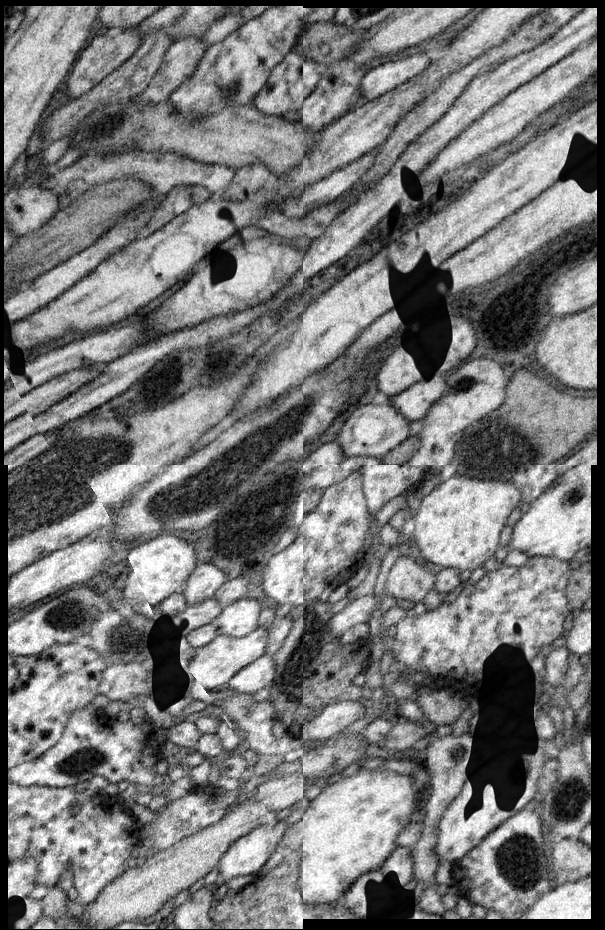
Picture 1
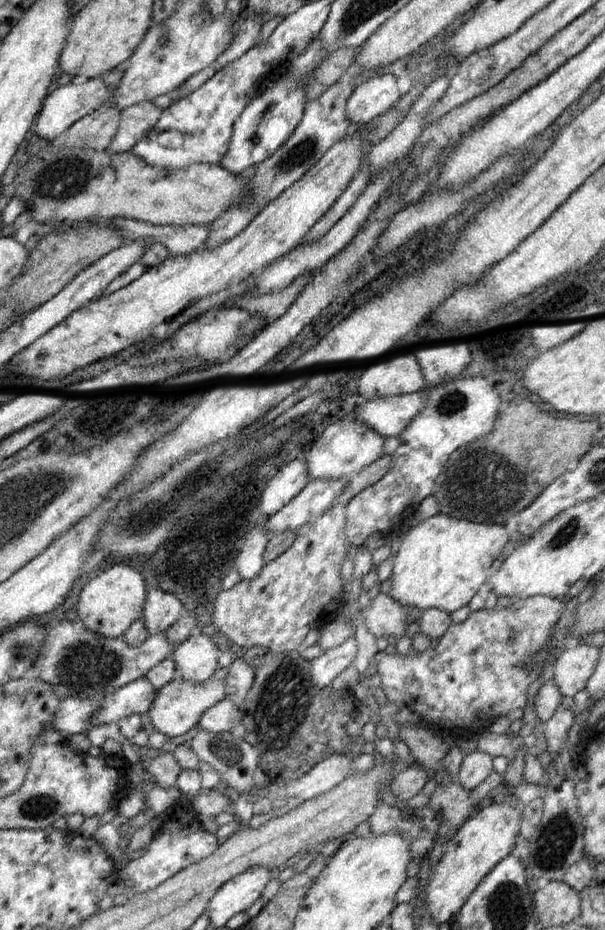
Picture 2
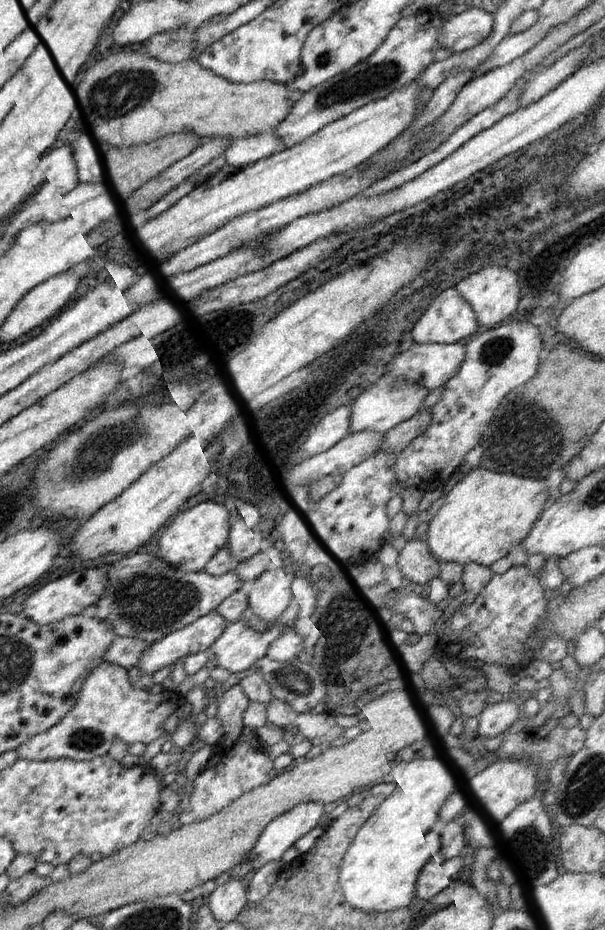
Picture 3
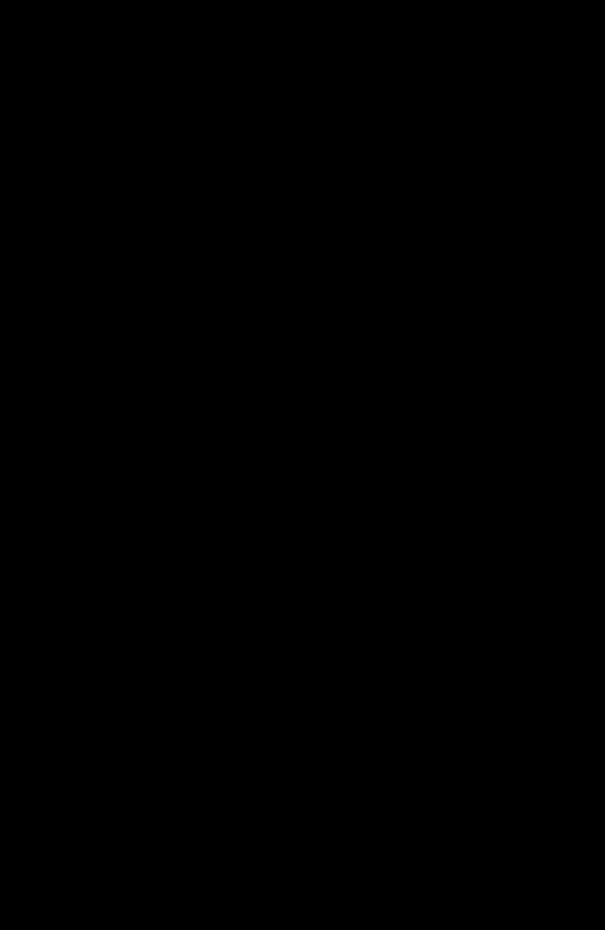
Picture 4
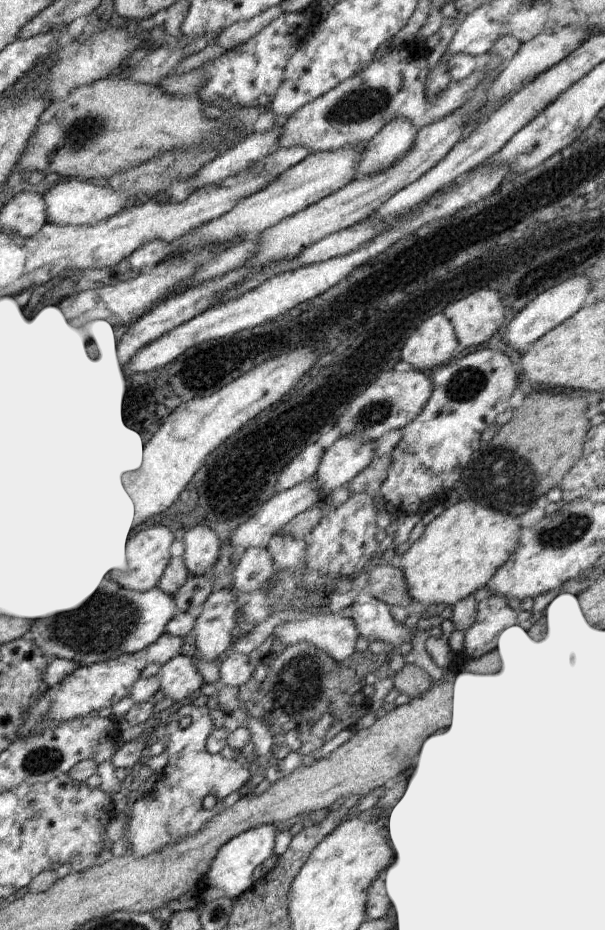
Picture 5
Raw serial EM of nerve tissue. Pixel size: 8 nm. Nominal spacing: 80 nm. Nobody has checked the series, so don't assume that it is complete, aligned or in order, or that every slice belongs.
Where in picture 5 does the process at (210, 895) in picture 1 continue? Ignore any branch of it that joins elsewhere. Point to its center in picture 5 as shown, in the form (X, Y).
(185, 929)

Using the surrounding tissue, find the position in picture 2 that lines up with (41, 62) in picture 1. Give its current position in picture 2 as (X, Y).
(7, 111)

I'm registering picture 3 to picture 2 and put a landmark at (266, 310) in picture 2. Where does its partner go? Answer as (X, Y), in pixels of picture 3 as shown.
(317, 220)

